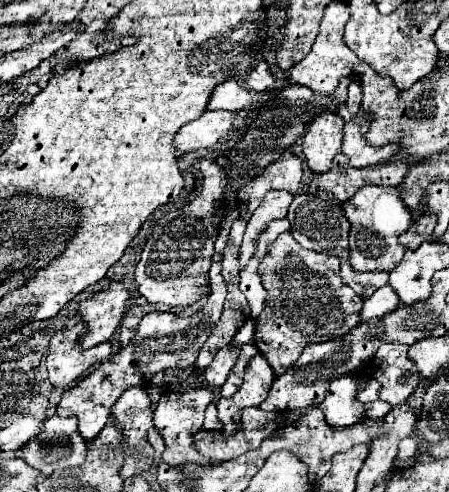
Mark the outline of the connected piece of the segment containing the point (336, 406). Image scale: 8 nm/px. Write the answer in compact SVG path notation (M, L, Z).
M350 372L332 380L324 402L320 404L320 410L332 428L350 428L352 424L364 420L364 404L358 400L358 390L362 384L360 374L370 380L364 372Z

